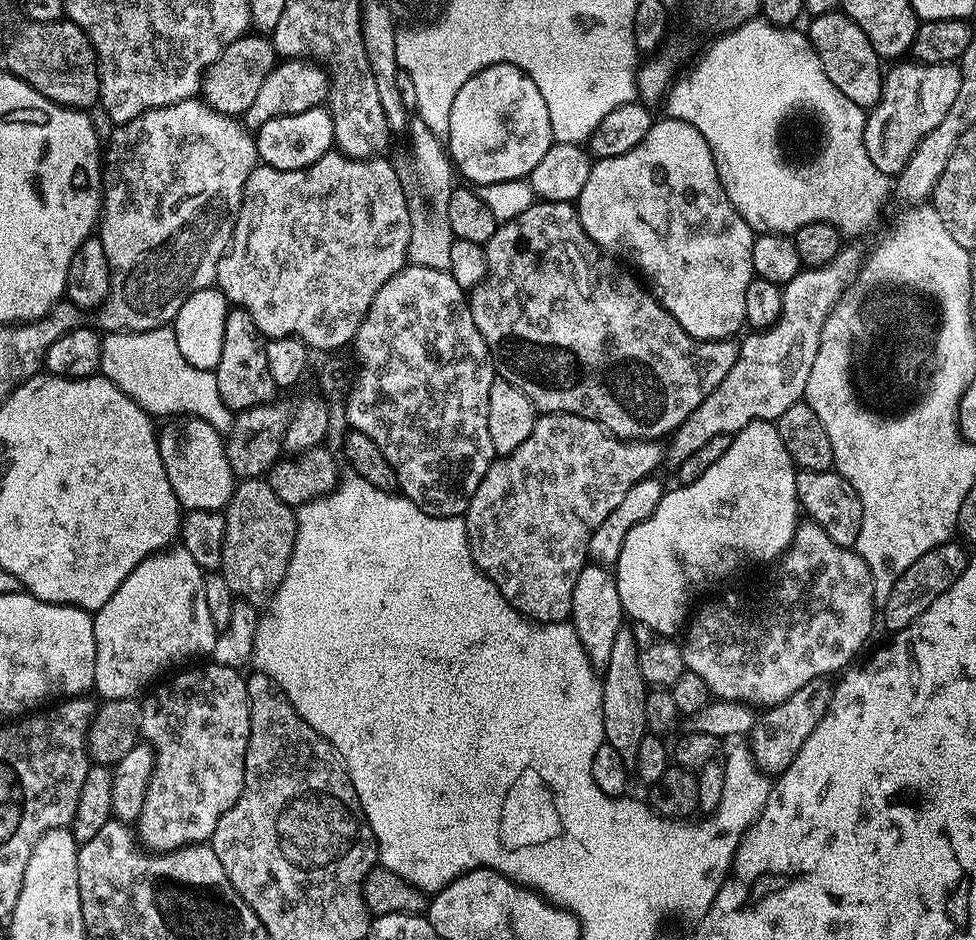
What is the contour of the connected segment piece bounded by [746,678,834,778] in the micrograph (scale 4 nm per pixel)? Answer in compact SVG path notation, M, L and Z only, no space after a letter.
M814 678L814 682L806 682L790 698L782 702L765 707L764 712L755 717L752 730L746 737L748 749L752 752L752 758L761 772L769 778L779 778L798 758L798 750L802 750L806 738L814 734L814 726L822 722L822 714L830 706L830 698L834 684L828 678Z

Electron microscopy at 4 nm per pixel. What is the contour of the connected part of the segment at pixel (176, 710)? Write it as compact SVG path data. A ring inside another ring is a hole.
M215 662L204 663L208 664L202 665L201 668L192 668L196 666L185 667L183 670L180 670L185 670L185 672L177 671L175 673L177 676L174 677L173 680L165 679L163 682L160 682L165 682L165 684L157 683L155 687L153 687L151 691L143 697L142 703L140 704L140 735L146 741L148 747L151 748L154 759L152 762L152 777L146 786L146 802L142 802L142 814L140 815L140 819L138 821L138 840L139 843L141 840L141 842L145 844L143 847L152 854L175 852L178 848L187 848L189 844L202 844L211 841L214 830L222 818L222 814L226 814L226 810L230 810L234 807L234 805L238 802L238 798L242 794L242 790L244 789L246 746L250 742L248 682L243 675L240 677L240 674L242 674L240 668L231 668L228 665L220 665Z

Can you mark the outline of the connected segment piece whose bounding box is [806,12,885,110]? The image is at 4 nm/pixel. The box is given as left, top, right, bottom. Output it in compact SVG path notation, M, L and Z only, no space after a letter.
M836 12L815 17L811 21L812 25L806 28L807 38L821 59L827 78L832 79L847 98L862 109L870 110L880 101L880 90L884 87L885 73L882 68L880 72L881 53L876 52L874 46L870 46L870 38L862 34L855 20L841 19L841 24L836 28L836 18Z

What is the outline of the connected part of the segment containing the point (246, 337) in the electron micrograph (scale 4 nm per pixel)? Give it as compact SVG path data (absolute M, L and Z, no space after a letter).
M233 307L228 313L222 358L214 371L218 378L218 394L222 394L222 402L233 414L271 404L277 399L278 389L274 378L270 378L270 362L266 362L266 338L244 308Z

